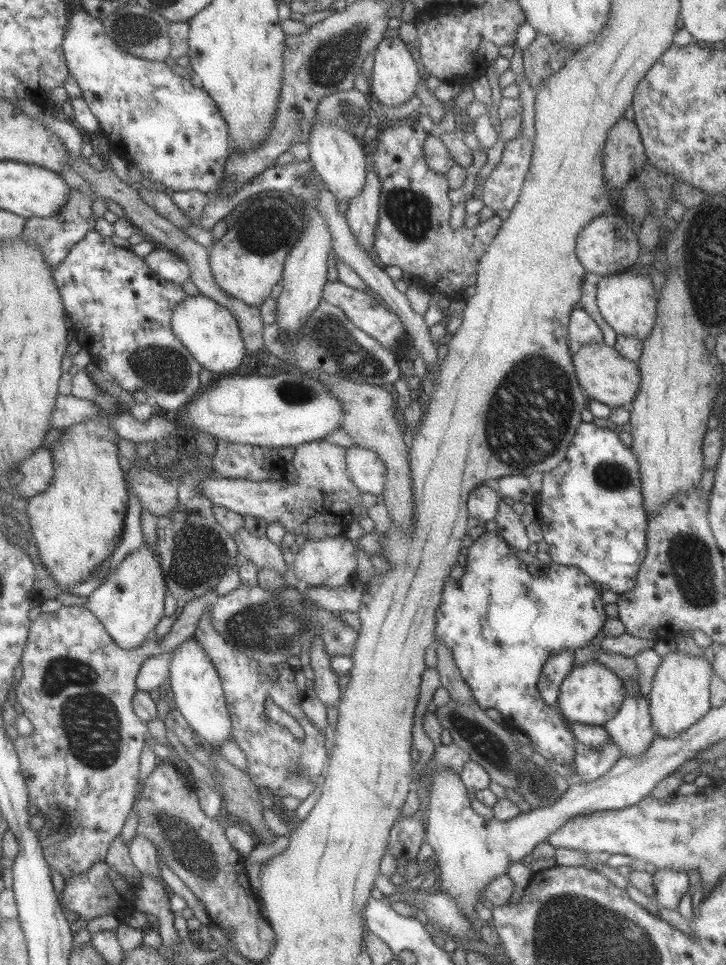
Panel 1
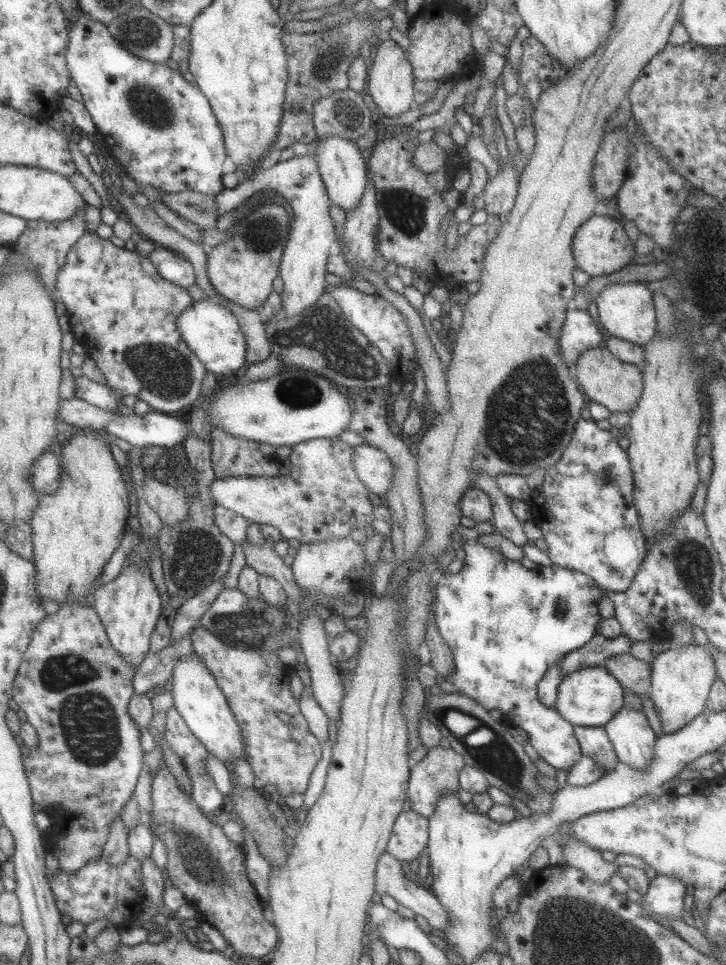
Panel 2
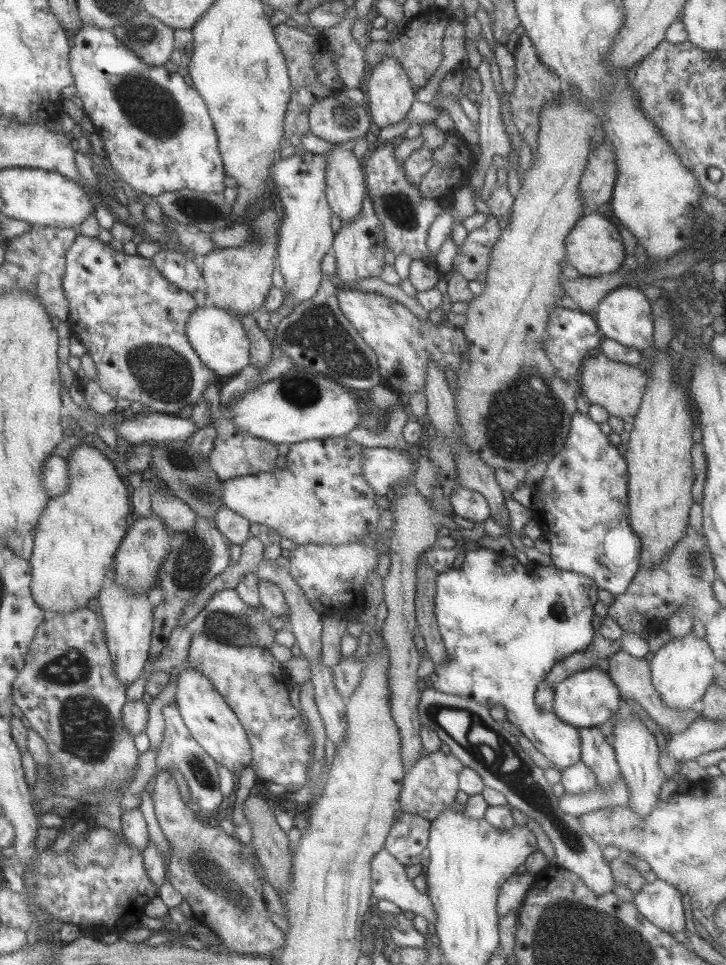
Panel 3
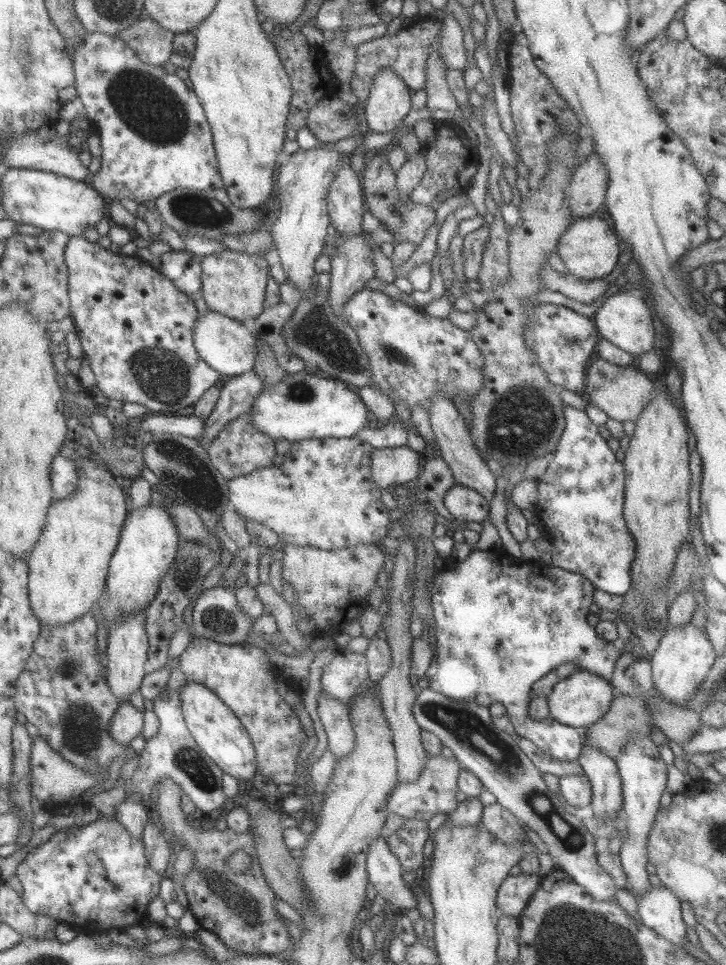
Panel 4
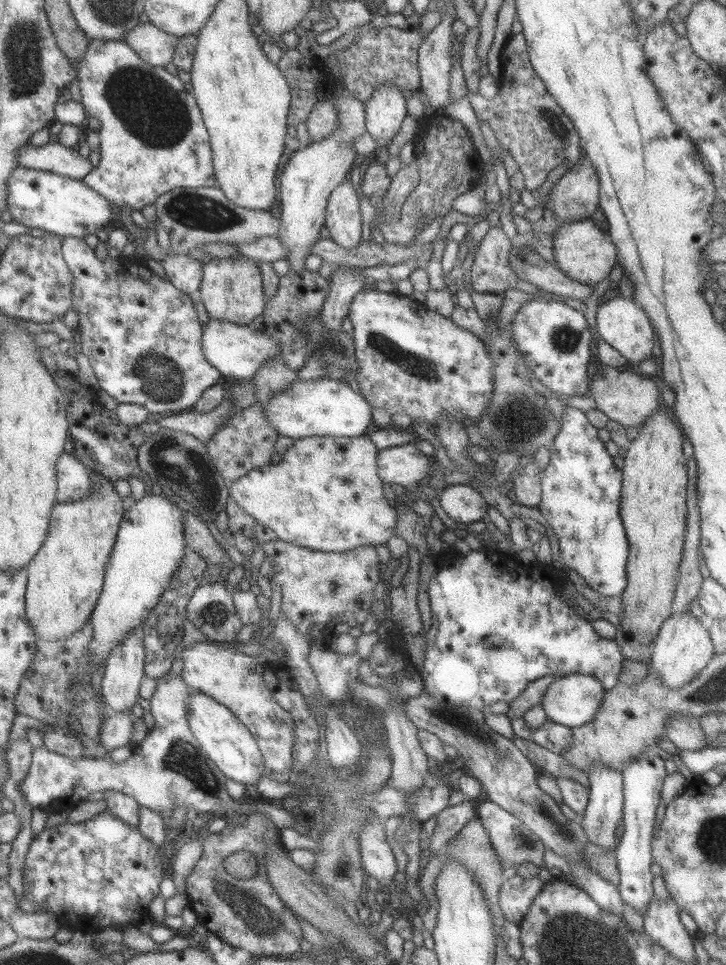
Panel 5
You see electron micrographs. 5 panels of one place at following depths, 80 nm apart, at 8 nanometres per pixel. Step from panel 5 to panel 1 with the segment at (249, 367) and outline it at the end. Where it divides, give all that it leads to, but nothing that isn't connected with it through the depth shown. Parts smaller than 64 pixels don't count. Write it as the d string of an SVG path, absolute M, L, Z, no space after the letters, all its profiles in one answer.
M198 294L184 296L181 305L177 305L171 313L171 332L181 342L202 368L225 374L235 370L244 356L244 344L235 318L223 306Z

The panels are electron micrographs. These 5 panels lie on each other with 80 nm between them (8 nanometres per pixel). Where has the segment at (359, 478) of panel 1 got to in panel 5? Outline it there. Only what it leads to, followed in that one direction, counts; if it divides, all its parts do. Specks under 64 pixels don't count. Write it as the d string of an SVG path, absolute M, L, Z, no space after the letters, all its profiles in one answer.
M413 443L378 450L376 463L377 474L383 483L402 487L422 485L433 470L429 455L421 454Z

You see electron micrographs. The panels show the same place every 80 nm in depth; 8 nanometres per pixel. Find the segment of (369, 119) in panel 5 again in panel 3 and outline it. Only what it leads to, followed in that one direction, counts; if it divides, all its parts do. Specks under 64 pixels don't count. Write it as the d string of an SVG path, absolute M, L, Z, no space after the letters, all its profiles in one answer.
M384 56L366 79L365 105L371 122L381 129L401 121L417 94L401 65Z

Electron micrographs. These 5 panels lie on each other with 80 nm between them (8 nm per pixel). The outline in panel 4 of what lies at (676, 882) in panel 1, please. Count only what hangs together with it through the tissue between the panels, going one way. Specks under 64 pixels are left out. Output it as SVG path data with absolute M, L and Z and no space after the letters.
M651 887L636 898L639 920L677 948L684 949L685 924L681 921L679 899L666 887Z

